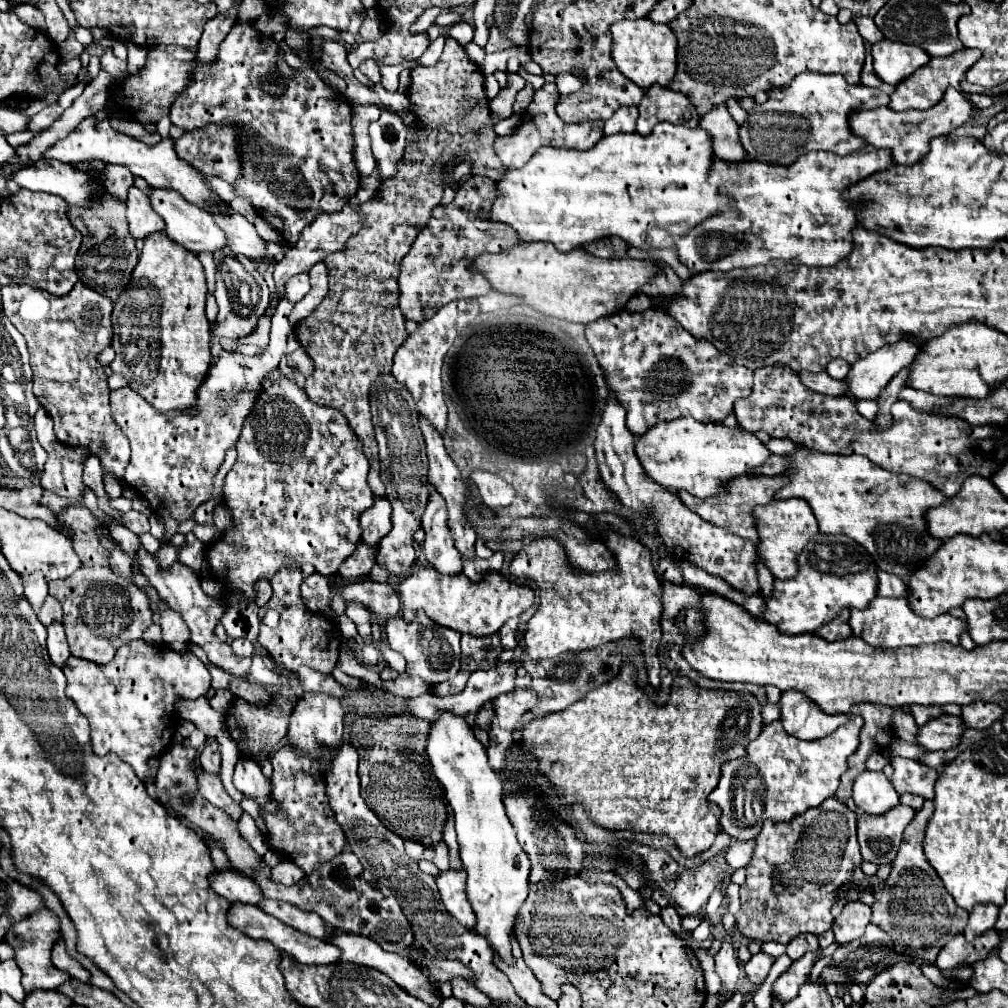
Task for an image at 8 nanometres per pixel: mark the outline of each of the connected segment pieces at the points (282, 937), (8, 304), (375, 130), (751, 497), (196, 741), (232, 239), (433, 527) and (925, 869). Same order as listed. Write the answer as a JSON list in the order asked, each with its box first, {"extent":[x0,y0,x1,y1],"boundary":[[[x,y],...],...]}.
[{"extent":[228,903,340,965],"boundary":[[[236,903],[230,907],[230,915],[228,915],[230,923],[244,931],[248,937],[254,937],[254,939],[262,939],[262,941],[270,941],[272,945],[276,945],[280,951],[284,951],[288,957],[292,957],[294,961],[298,963],[306,963],[306,965],[332,965],[332,963],[338,963],[340,961],[340,949],[336,945],[330,945],[330,943],[324,943],[324,941],[318,941],[306,933],[298,933],[294,929],[290,929],[288,925],[282,925],[282,921],[278,921],[276,917],[264,913],[262,909],[258,907],[252,907],[252,905],[242,905],[242,903]]]},{"extent":[2,281,130,477],"boundary":[[[78,281],[66,297],[50,297],[50,293],[42,289],[34,289],[30,285],[6,285],[2,287],[2,307],[6,309],[6,317],[16,325],[18,331],[28,341],[28,353],[30,353],[30,367],[34,373],[34,391],[40,405],[46,409],[50,419],[54,421],[54,433],[62,443],[68,445],[88,445],[94,455],[98,455],[102,467],[114,471],[116,477],[122,477],[122,471],[128,465],[130,459],[130,447],[124,437],[124,433],[118,429],[110,415],[110,403],[108,403],[108,383],[104,367],[96,361],[96,355],[110,345],[112,339],[112,301],[102,297],[90,287],[82,285]]]},{"extent":[370,111,408,179],"boundary":[[[382,111],[380,119],[370,123],[372,153],[382,179],[396,173],[396,165],[402,159],[406,147],[406,133],[408,129],[402,117],[392,111]]]},{"extent":[676,475,788,545],"boundary":[[[778,475],[778,477],[738,477],[738,481],[730,481],[730,489],[726,489],[726,493],[718,493],[718,497],[698,499],[698,497],[686,493],[686,491],[678,491],[676,495],[692,513],[698,513],[704,521],[710,521],[718,527],[724,527],[726,531],[736,533],[736,535],[752,541],[754,545],[758,545],[758,531],[754,527],[752,509],[760,503],[764,505],[764,503],[774,501],[772,495],[786,483],[788,483],[788,479],[784,479],[782,475]]]},{"extent":[184,731,208,749],"boundary":[[[194,731],[188,739],[184,739],[184,745],[194,747],[194,749],[202,749],[206,745],[206,741],[208,741],[208,737],[202,731]]]},{"extent":[210,209,264,261],"boundary":[[[230,209],[230,217],[218,217],[218,213],[210,213],[218,225],[226,231],[226,245],[234,253],[244,253],[252,261],[264,259],[264,239],[258,237],[252,223],[248,223],[242,215]]]},{"extent":[422,491,462,575],"boundary":[[[434,491],[422,515],[422,529],[426,533],[422,551],[426,563],[434,567],[440,575],[458,575],[462,573],[462,559],[458,549],[454,547],[446,519],[448,519],[446,501]]]},{"extent":[872,801,968,963],"boundary":[[[926,801],[922,811],[918,811],[914,821],[910,821],[910,825],[904,829],[902,845],[898,857],[892,863],[890,877],[884,881],[882,889],[874,891],[876,901],[872,903],[872,923],[892,937],[896,953],[920,955],[920,959],[926,963],[934,963],[938,951],[954,935],[962,933],[968,923],[968,913],[954,903],[934,867],[930,867],[928,859],[924,857],[922,841],[926,823],[932,817],[930,813],[934,813],[934,805],[932,801]]]}]

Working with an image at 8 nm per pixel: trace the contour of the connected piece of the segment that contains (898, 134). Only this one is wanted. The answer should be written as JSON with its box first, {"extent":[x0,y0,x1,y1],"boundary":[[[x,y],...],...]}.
{"extent":[850,89,972,165],"boundary":[[[948,89],[942,97],[940,103],[930,107],[928,111],[902,111],[896,113],[888,107],[878,107],[878,109],[866,109],[866,111],[854,111],[850,113],[850,129],[854,135],[862,137],[866,145],[878,147],[878,149],[888,149],[892,153],[892,161],[896,165],[914,165],[918,163],[930,147],[930,139],[948,135],[962,123],[966,123],[972,117],[972,105],[962,97],[960,91]]]}

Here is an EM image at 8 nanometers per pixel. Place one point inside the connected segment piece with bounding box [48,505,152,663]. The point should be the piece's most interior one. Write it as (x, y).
(95, 634)

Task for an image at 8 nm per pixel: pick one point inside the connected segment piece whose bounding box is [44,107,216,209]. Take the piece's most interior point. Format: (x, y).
(93, 140)

